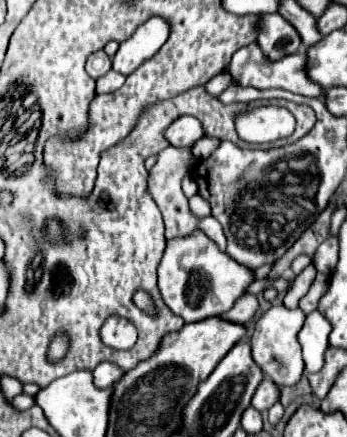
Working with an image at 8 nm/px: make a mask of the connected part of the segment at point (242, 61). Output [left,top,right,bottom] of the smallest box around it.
[225,43,323,99]

